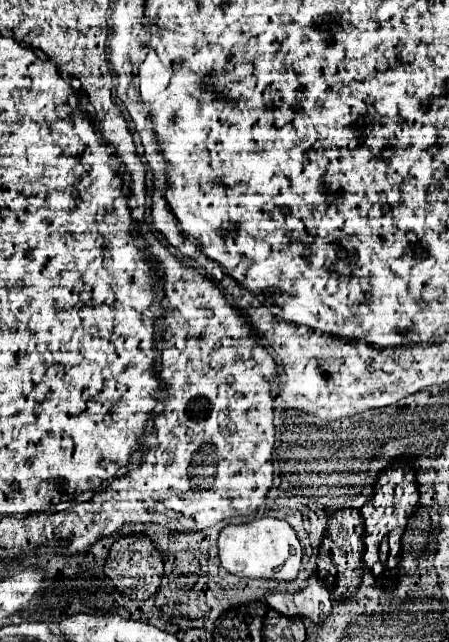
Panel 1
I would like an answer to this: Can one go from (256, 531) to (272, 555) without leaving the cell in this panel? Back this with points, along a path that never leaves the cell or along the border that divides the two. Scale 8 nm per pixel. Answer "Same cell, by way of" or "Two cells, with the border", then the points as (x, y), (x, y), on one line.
Same cell, by way of (266, 543)

